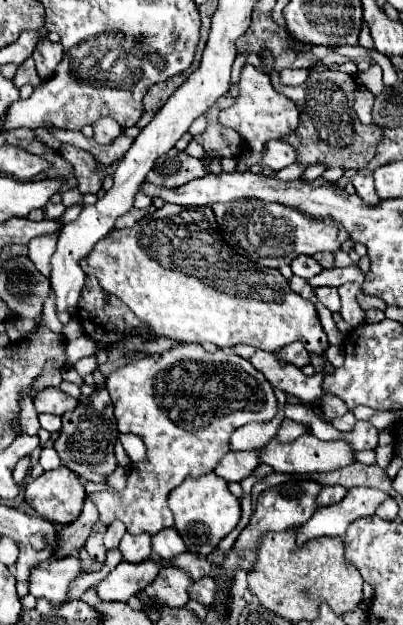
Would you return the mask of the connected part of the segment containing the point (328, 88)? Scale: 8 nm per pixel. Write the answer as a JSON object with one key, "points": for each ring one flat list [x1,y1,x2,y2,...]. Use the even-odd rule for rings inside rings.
{"points":[[263,58,263,64,269,70,273,88,279,94,289,96,301,112,297,130,287,138,283,138,287,144,291,144,297,150,295,164,305,168,321,164,323,168,339,166,343,170,347,168,363,170,369,164,369,160,375,156,377,146,383,142,383,128,373,124,367,126,357,118,353,108,355,90,357,90,355,78,327,68,327,70,311,72,309,78,299,86,285,86,279,82,279,74,273,70,273,62,269,62,269,58]]}

